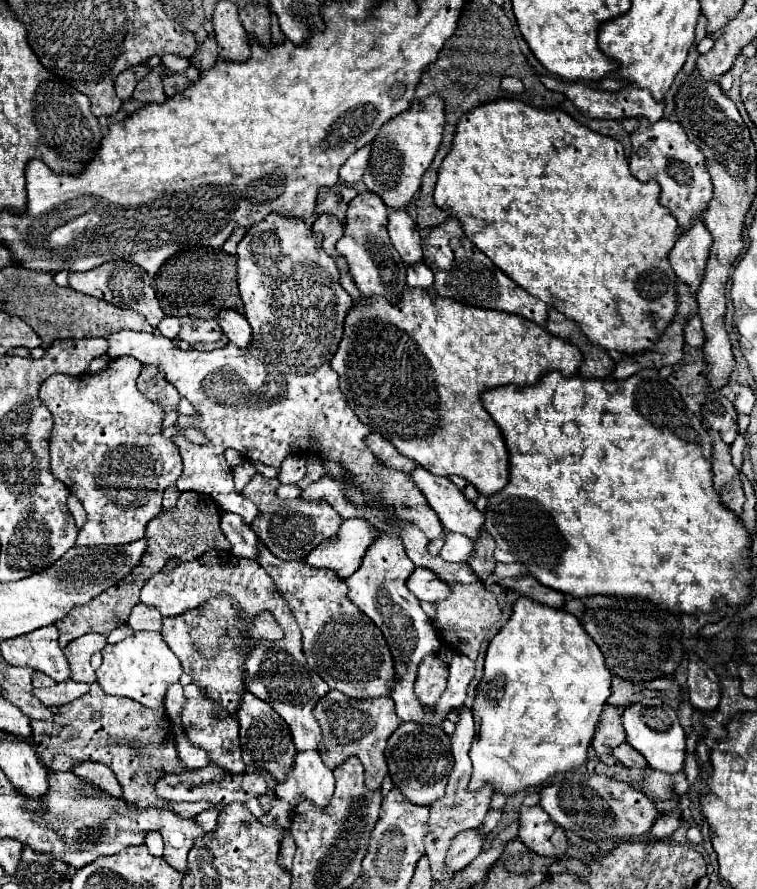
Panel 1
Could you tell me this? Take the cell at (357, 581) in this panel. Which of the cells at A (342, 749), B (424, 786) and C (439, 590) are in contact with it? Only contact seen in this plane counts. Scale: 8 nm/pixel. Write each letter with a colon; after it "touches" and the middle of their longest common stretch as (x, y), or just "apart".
A: touches (394, 709)
B: touches (421, 723)
C: touches (408, 587)

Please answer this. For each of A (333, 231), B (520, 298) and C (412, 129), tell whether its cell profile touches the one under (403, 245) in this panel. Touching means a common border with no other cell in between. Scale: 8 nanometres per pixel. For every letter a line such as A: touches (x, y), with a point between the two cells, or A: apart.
A: apart
B: touches (420, 244)
C: touches (396, 208)

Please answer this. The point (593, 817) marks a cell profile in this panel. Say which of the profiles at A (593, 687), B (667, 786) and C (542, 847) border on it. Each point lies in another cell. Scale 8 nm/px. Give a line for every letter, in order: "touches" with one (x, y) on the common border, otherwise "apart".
A: touches (543, 784)
B: touches (647, 796)
C: touches (550, 817)

